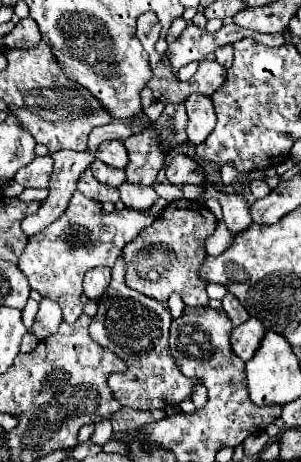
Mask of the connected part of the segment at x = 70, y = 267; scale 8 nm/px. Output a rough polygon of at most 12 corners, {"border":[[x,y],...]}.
{"border":[[74,192],[30,238],[18,268],[32,290],[82,314],[82,278],[112,268],[158,216],[104,216]]}

